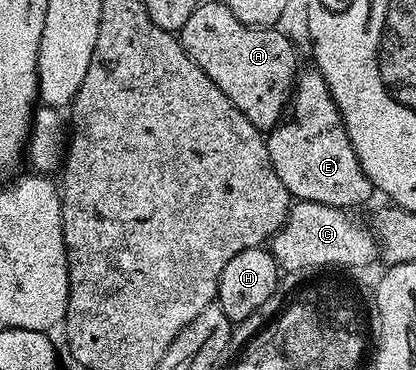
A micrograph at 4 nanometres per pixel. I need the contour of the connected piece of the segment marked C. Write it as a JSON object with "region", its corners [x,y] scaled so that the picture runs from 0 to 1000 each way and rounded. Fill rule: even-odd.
{"region":[[[709,543],[685,603],[647,654],[647,670],[673,730],[688,735],[776,727],[784,716],[846,722],[887,714],[906,695],[906,641],[853,589],[851,573],[791,559],[781,549]]]}

